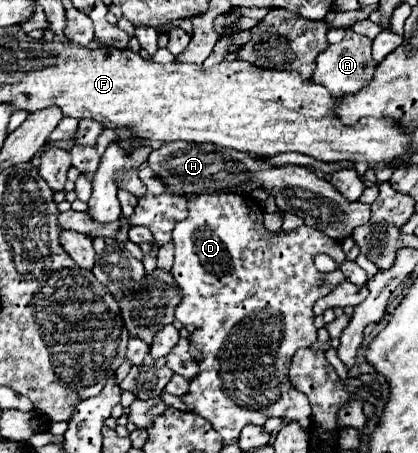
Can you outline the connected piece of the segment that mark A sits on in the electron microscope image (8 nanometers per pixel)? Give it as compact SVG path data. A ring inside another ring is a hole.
M345 30L345 38L339 44L329 44L317 58L315 58L315 72L311 76L311 80L315 84L321 84L327 88L327 92L331 92L331 96L341 98L343 94L353 94L357 90L361 90L367 80L371 80L373 72L375 72L375 60L371 58L371 40L355 34L353 30Z

